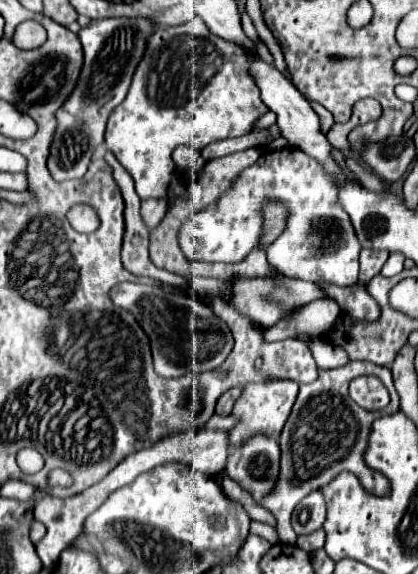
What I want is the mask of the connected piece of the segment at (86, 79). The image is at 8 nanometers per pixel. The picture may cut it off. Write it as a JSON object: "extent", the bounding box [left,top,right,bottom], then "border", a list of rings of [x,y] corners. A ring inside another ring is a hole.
{"extent":[47,19,155,181],"border":[[[101,19],[81,29],[79,39],[83,45],[83,69],[79,81],[57,113],[57,129],[49,147],[47,167],[55,181],[81,179],[93,153],[103,145],[105,125],[111,111],[125,99],[133,71],[143,57],[147,37],[155,31],[149,19]]]}

